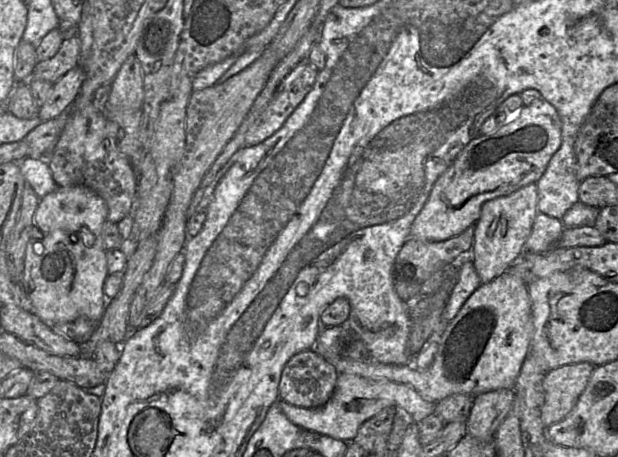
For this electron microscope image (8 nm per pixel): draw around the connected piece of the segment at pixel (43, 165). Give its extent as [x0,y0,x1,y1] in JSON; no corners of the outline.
[18,157,58,199]

